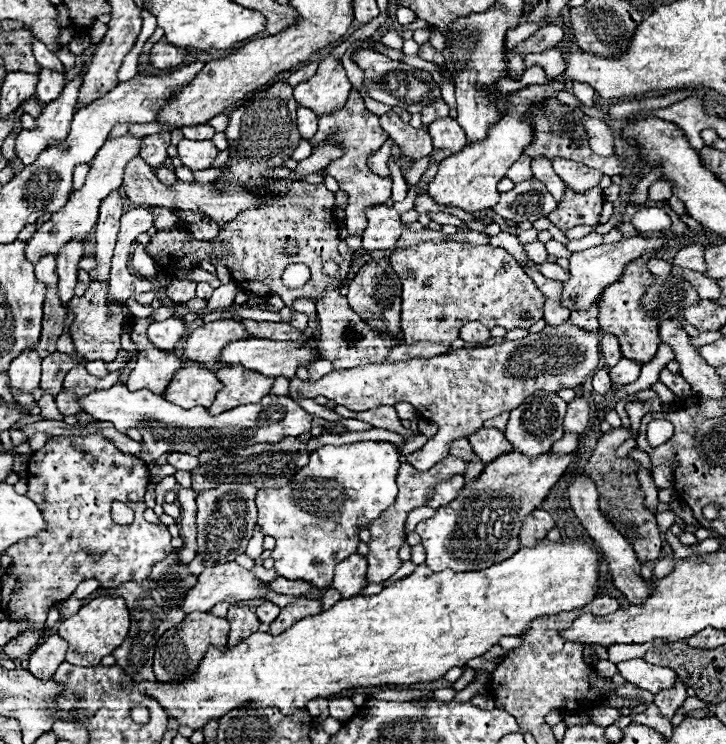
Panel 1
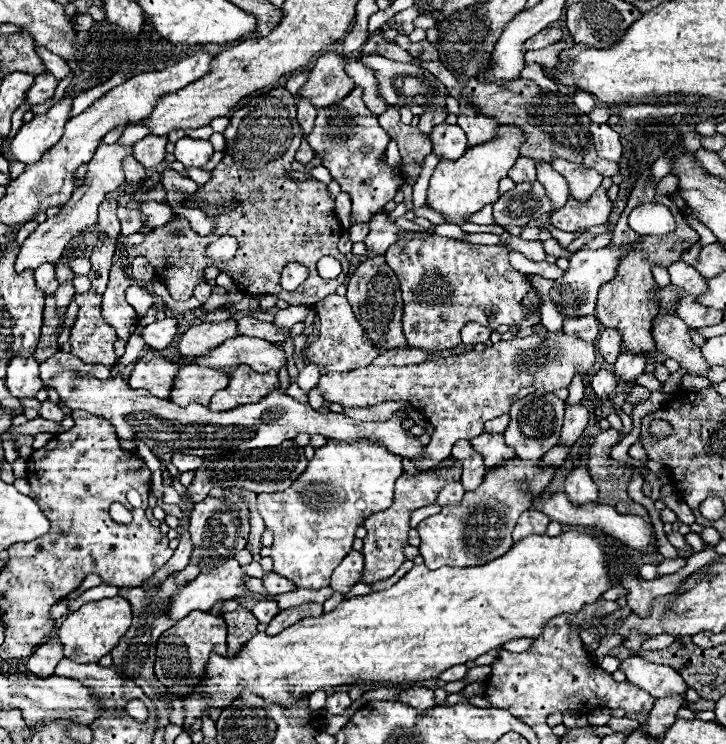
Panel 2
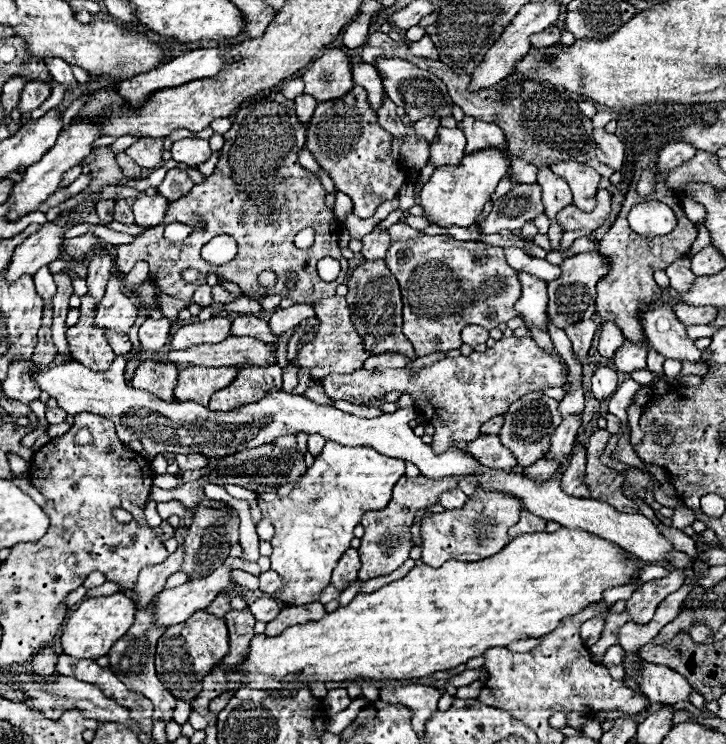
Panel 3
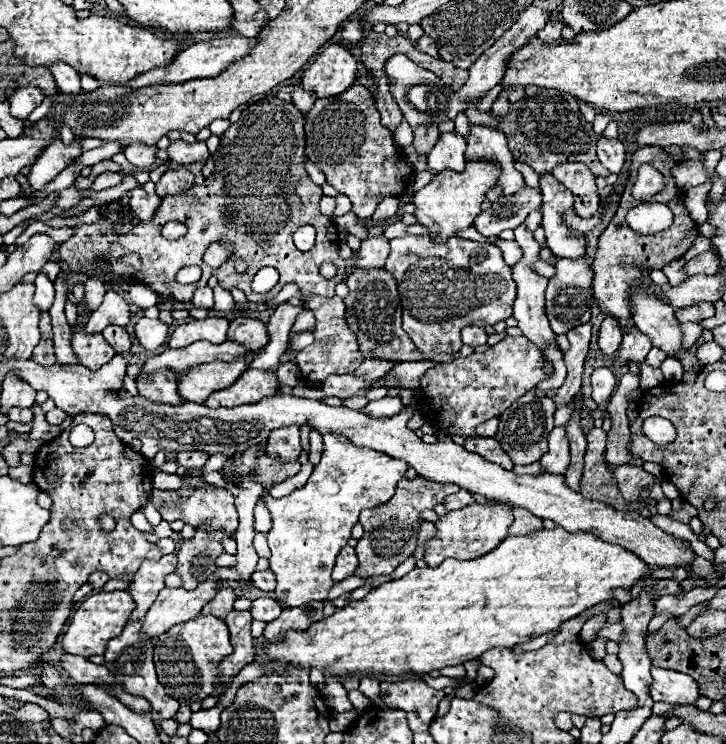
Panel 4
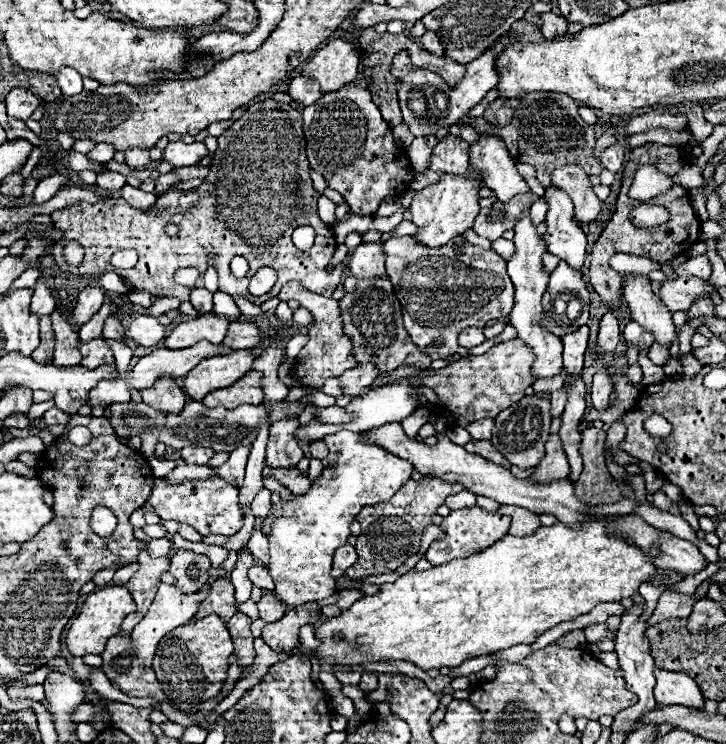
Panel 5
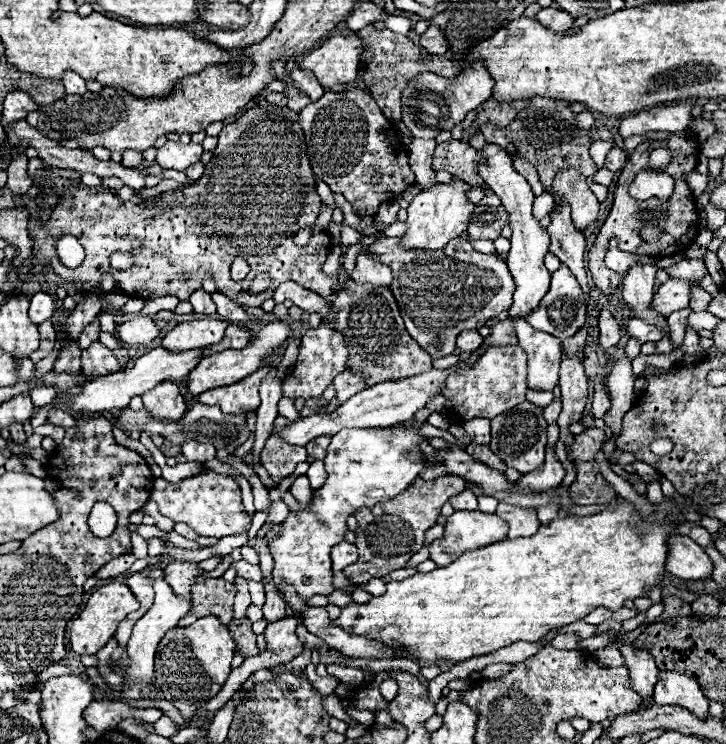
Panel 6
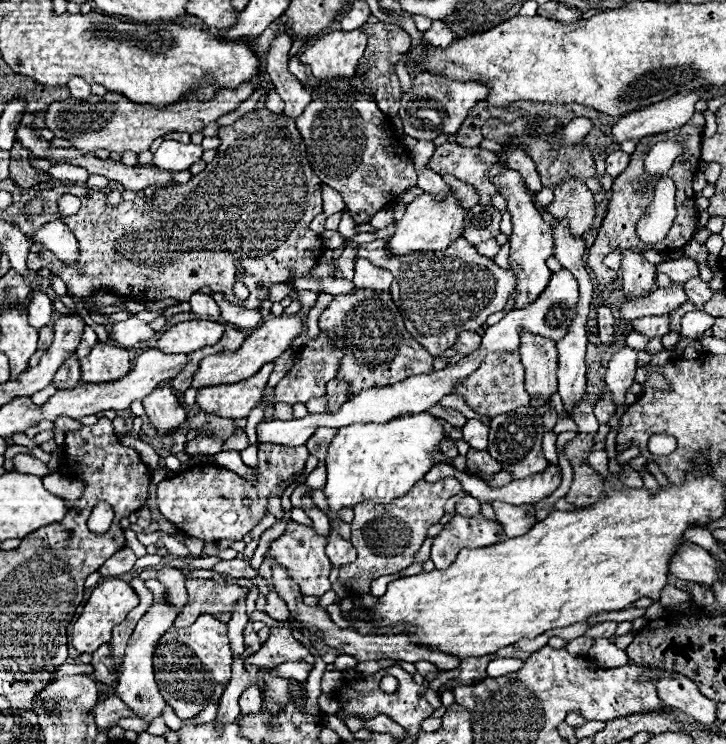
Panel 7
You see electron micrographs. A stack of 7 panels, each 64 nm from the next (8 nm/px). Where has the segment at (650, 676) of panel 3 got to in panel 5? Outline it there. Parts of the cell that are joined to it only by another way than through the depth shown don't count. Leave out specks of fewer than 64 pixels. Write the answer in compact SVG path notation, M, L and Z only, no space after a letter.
M656 668L654 676L656 676L656 688L654 688L656 702L664 706L672 706L672 704L682 704L690 708L704 706L704 696L698 684L684 672L670 672Z

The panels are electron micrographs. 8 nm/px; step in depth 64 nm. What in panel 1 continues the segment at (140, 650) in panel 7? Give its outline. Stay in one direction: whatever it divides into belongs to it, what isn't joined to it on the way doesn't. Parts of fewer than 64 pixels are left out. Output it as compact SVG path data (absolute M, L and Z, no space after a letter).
M226 562L226 564L218 564L212 568L206 568L200 576L198 576L198 584L188 592L188 596L184 598L184 612L210 612L218 602L228 602L228 604L238 604L242 600L260 600L260 598L268 598L270 594L270 586L266 582L260 582L250 570L244 570L242 566L238 566L236 562Z

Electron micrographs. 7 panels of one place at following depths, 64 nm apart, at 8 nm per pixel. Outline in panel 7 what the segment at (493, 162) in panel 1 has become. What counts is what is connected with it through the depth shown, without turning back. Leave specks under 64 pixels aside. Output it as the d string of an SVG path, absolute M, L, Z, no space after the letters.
M454 192L450 196L446 196L444 200L436 200L430 194L420 194L418 198L414 198L414 202L408 204L404 218L400 222L396 222L396 232L392 238L388 238L388 250L390 254L408 254L408 252L438 252L448 248L448 244L462 236L464 232L464 216L466 216L466 208L460 206L460 202L456 200Z

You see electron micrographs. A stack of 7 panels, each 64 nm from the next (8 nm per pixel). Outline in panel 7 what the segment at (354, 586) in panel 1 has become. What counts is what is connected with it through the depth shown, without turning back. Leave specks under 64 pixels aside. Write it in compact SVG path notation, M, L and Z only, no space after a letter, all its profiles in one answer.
M334 534L330 536L330 542L326 546L326 554L328 554L332 566L336 566L336 568L340 568L344 564L350 564L358 556L356 548L348 540L344 540L340 536L334 536Z

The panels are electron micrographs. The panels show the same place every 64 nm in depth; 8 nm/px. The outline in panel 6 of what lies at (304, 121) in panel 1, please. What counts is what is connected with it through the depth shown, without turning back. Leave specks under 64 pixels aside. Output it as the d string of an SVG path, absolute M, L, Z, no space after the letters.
M294 68L290 76L292 76L292 82L294 82L296 90L304 92L310 98L310 102L316 102L324 94L322 84L316 80L316 76L312 72L302 70L302 68Z

